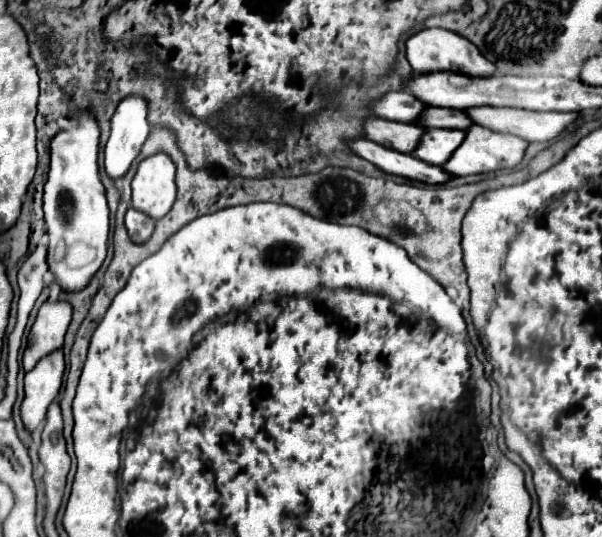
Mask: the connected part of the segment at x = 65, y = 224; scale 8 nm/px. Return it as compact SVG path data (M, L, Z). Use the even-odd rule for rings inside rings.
M80 111L78 115L78 127L58 133L52 139L50 145L50 173L44 187L44 221L46 221L46 233L48 233L48 269L54 273L58 285L62 291L78 293L86 289L94 273L100 269L100 265L106 259L106 247L108 247L108 203L104 195L104 187L98 173L98 141L100 141L100 129L96 119L90 111Z

